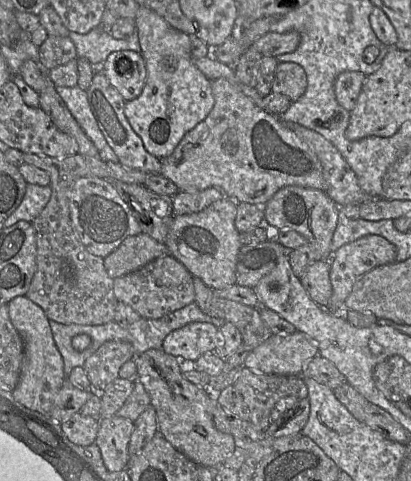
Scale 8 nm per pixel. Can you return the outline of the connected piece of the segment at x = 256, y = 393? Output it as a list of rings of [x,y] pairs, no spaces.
[[[248,368],[242,369],[232,386],[242,395],[249,409],[249,422],[259,431],[270,425],[270,413],[280,399],[308,397],[302,376],[261,374]]]

